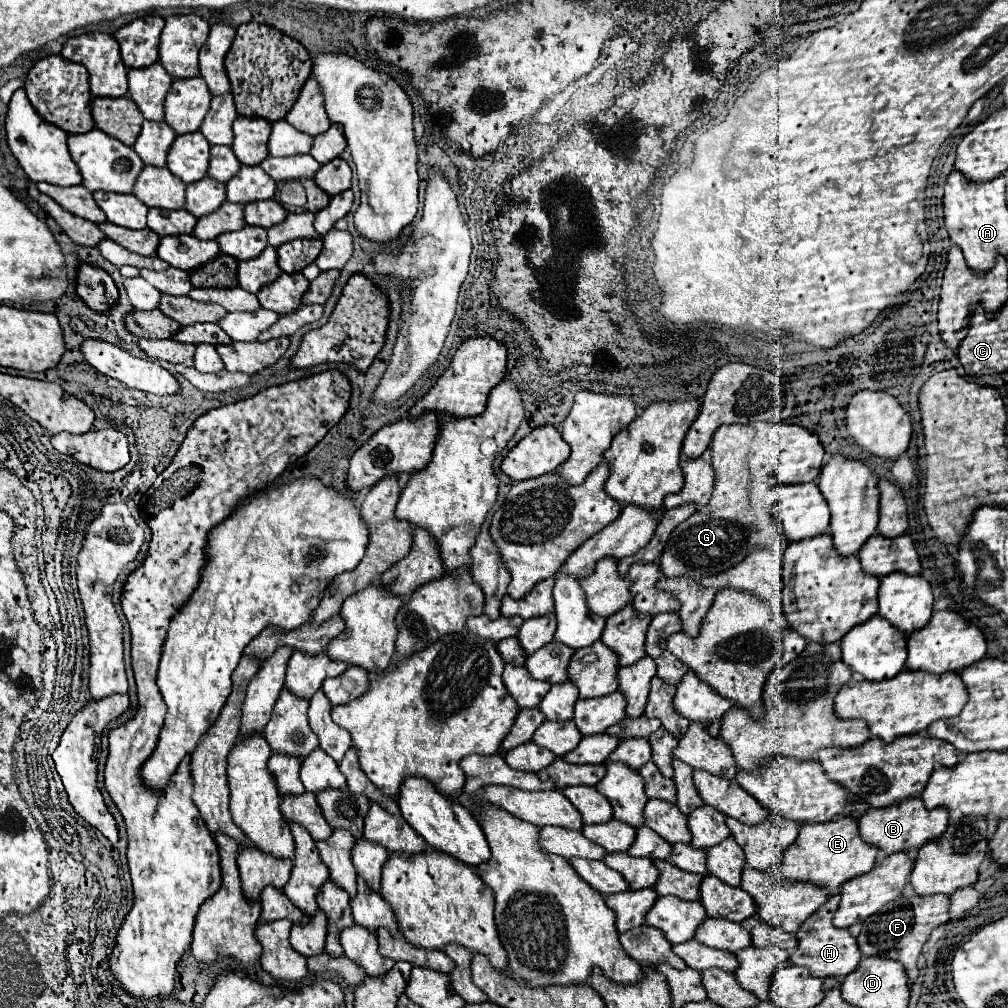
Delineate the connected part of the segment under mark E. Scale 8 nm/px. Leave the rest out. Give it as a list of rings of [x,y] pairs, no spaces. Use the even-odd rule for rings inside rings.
[[[838,816],[826,824],[802,824],[798,840],[784,852],[780,876],[796,882],[814,882],[836,894],[846,880],[872,870],[876,852],[872,844],[866,844],[858,836],[858,822],[852,816]]]

